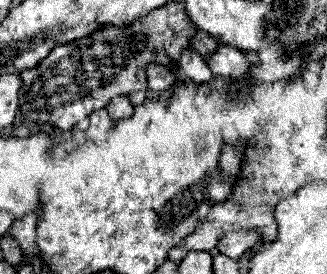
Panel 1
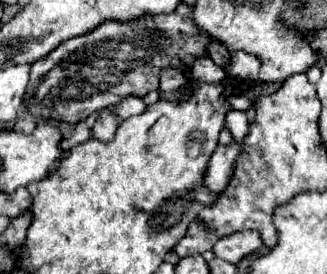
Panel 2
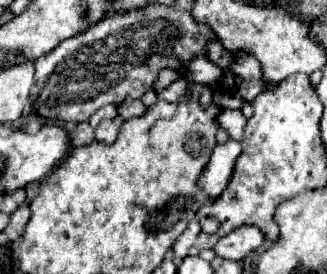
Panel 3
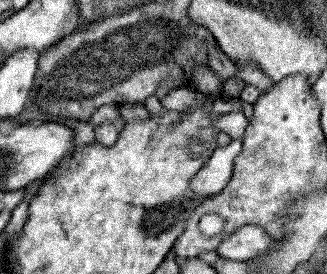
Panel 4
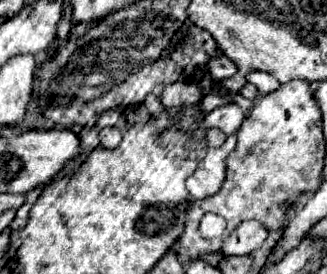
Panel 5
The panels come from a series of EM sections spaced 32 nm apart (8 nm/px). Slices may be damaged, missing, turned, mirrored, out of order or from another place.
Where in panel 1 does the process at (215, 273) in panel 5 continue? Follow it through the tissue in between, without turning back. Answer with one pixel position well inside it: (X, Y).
(196, 268)

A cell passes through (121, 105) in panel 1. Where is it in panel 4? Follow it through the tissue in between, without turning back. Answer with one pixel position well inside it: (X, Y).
(134, 113)

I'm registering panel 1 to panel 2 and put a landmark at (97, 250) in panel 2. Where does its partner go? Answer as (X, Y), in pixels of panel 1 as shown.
(102, 243)

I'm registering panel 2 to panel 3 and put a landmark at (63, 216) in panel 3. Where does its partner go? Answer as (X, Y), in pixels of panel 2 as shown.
(64, 218)

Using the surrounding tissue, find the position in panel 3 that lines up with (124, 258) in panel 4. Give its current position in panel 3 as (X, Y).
(124, 259)

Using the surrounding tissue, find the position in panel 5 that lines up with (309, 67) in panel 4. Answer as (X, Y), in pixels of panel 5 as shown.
(315, 71)

